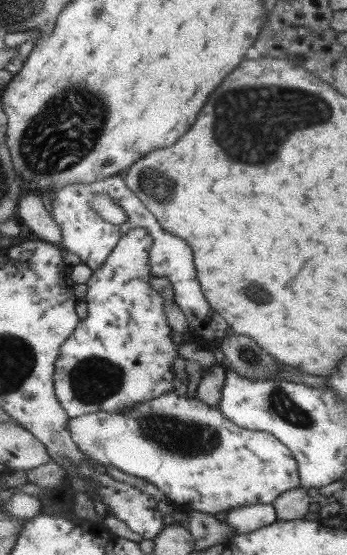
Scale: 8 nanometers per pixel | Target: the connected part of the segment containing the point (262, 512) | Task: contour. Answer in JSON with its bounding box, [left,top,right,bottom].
[225,504,279,535]

